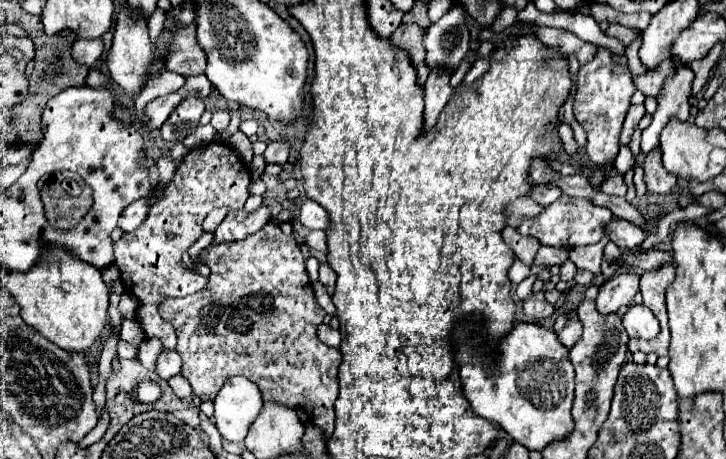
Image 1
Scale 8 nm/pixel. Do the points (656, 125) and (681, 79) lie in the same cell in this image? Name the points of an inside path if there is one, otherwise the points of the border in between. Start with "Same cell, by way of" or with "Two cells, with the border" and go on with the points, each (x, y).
Same cell, by way of (669, 102)

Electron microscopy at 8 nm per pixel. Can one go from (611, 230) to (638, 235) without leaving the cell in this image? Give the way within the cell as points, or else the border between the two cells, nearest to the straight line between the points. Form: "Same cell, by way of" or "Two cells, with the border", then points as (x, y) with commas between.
Same cell, by way of (625, 234)

